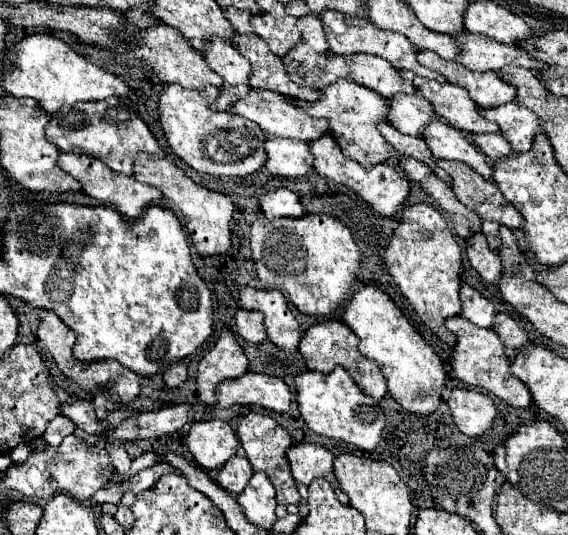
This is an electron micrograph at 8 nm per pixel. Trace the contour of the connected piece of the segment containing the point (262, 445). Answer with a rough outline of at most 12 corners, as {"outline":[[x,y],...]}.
{"outline":[[248,412],[236,428],[254,470],[274,484],[278,504],[298,504],[276,420]]}

